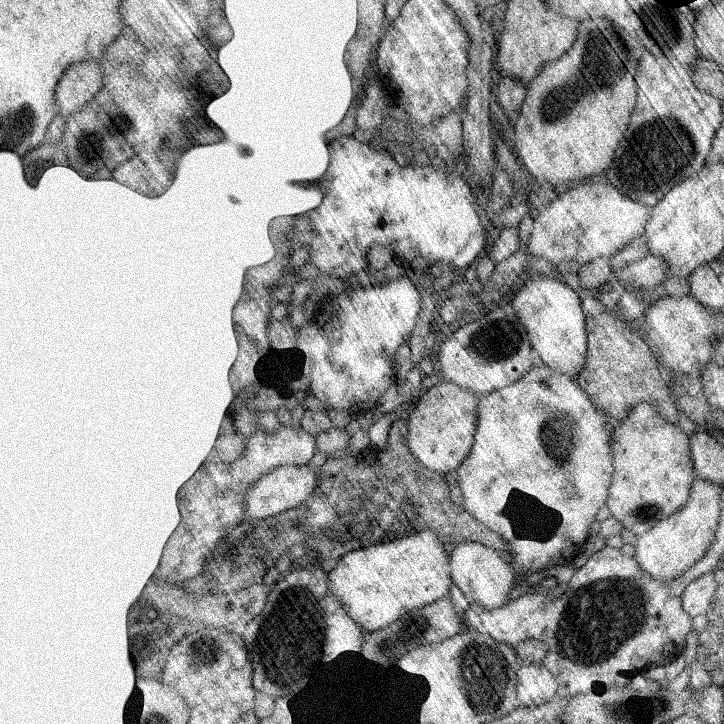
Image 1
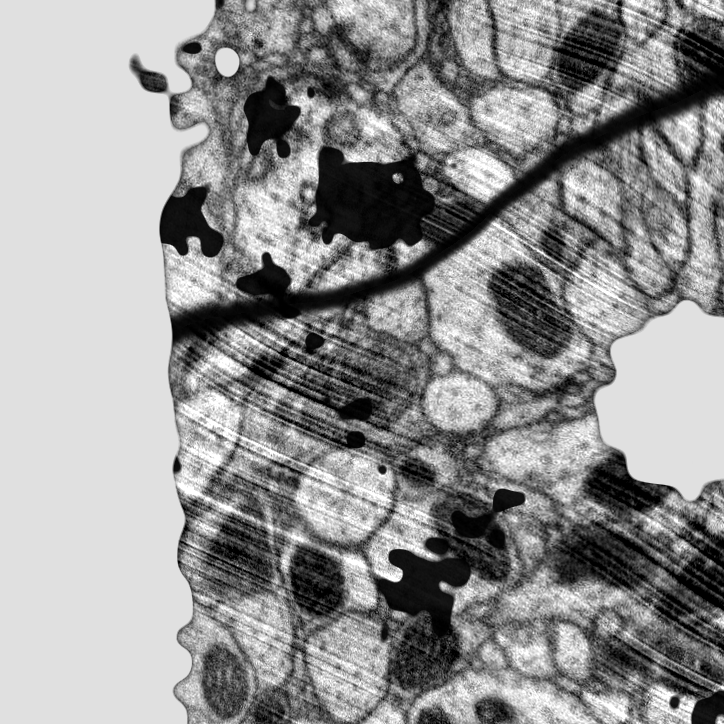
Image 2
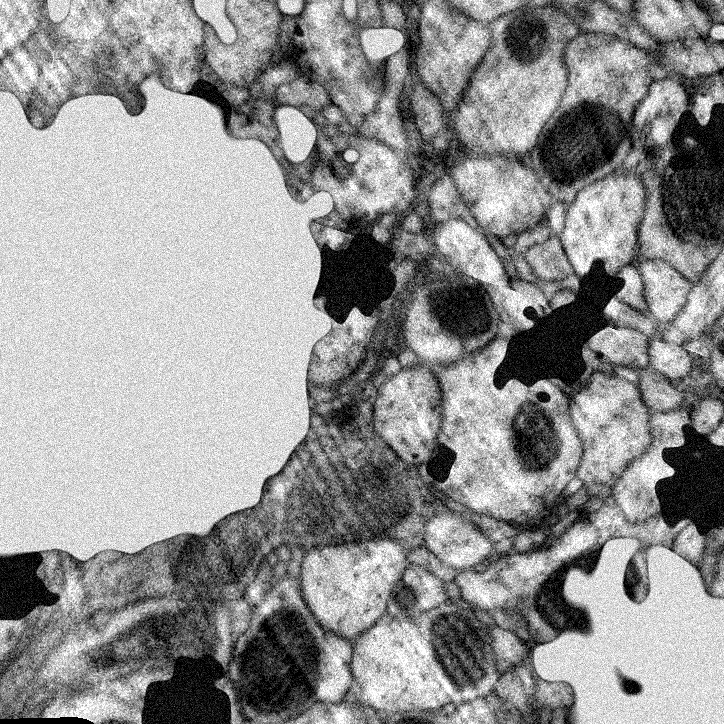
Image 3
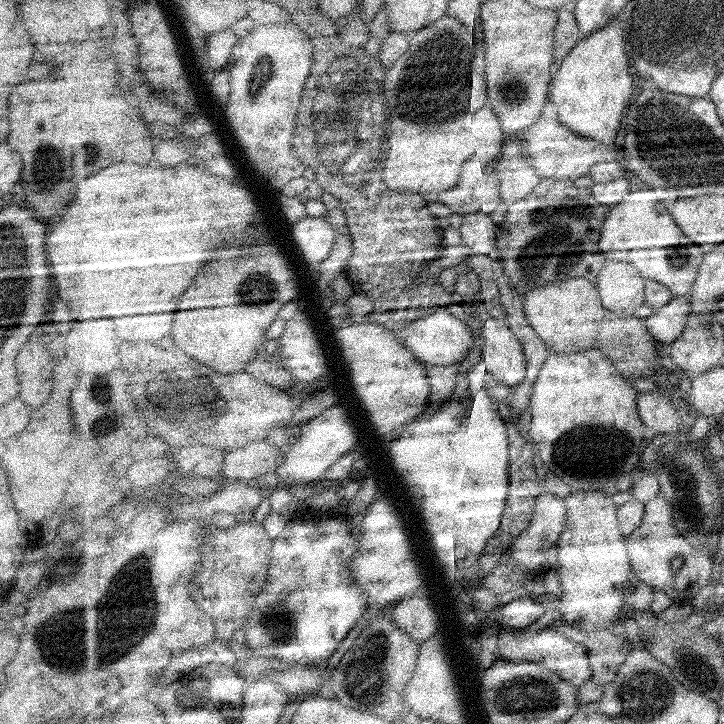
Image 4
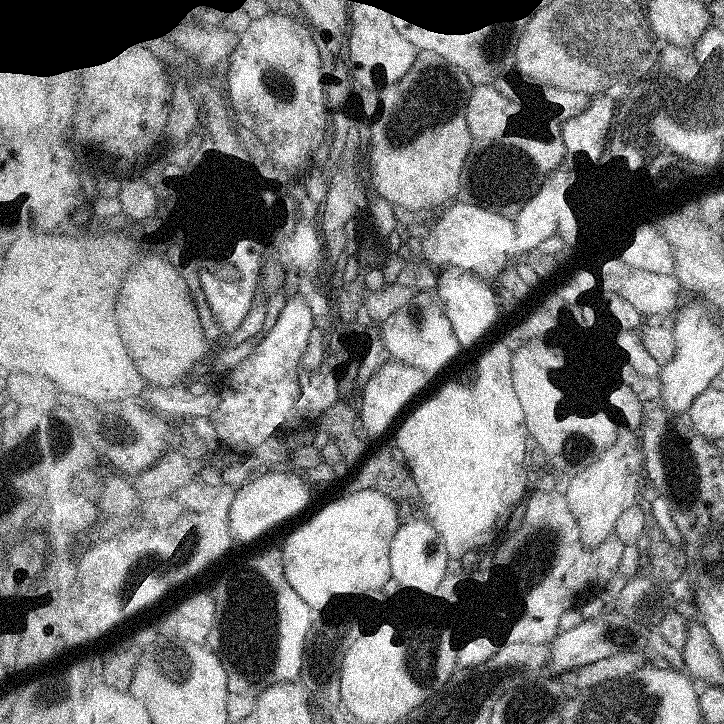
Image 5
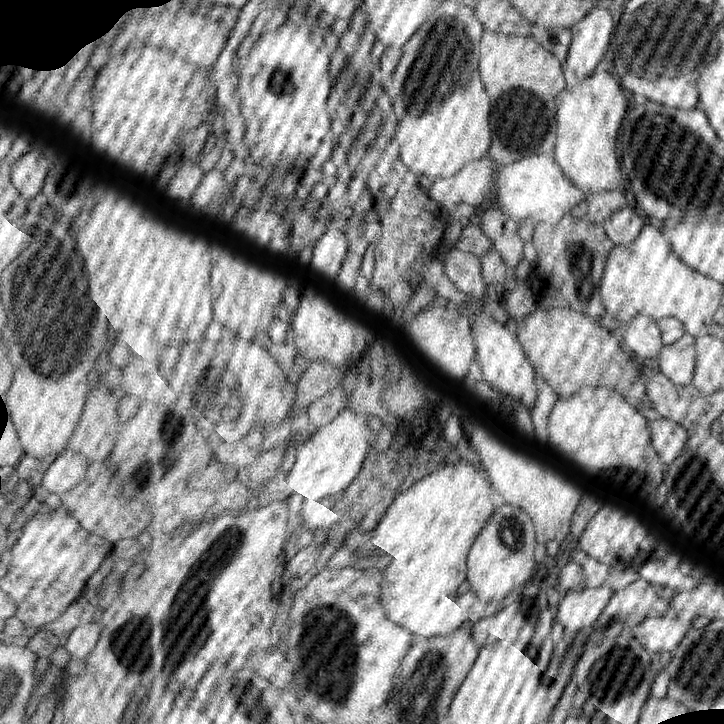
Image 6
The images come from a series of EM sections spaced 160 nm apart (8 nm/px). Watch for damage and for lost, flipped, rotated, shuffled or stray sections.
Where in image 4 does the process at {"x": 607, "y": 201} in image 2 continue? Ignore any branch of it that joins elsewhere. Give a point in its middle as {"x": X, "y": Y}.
{"x": 639, "y": 230}

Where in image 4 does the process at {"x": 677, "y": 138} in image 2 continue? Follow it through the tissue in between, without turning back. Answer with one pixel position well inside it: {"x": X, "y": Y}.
{"x": 711, "y": 219}

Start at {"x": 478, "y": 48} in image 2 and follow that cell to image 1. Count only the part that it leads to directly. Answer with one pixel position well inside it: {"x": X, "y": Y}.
{"x": 535, "y": 34}

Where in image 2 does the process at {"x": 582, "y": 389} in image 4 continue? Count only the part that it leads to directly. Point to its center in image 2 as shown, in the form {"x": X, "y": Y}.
{"x": 612, "y": 310}

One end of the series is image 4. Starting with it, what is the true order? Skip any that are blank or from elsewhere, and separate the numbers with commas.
4, 6, 5, 1, 3, 2

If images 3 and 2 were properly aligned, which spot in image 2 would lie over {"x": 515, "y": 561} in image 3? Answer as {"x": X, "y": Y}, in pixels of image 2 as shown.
{"x": 544, "y": 438}

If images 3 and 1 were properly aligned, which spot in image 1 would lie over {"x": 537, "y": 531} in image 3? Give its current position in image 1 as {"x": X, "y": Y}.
{"x": 555, "y": 562}

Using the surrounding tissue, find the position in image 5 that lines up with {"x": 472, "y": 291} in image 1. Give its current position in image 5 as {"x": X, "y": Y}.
{"x": 353, "y": 310}

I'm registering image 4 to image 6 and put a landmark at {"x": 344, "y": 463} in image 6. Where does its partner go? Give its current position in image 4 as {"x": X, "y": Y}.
{"x": 312, "y": 468}

